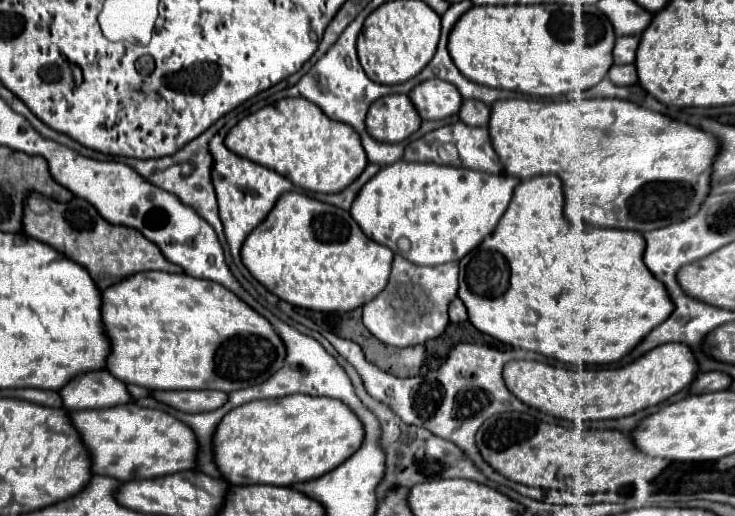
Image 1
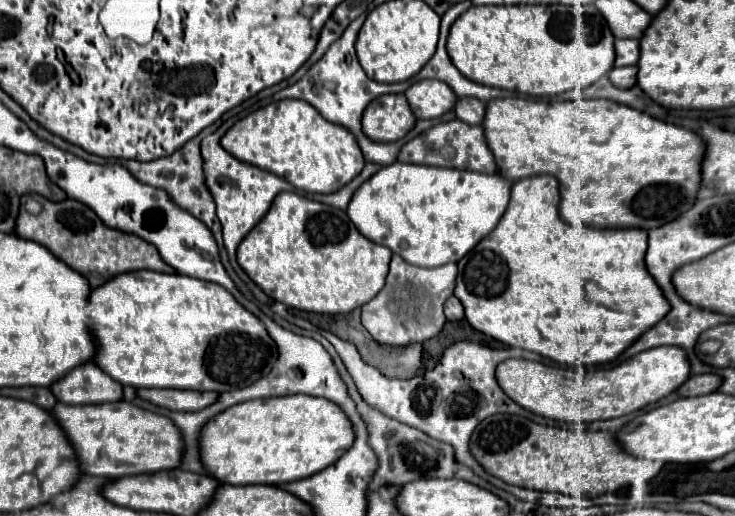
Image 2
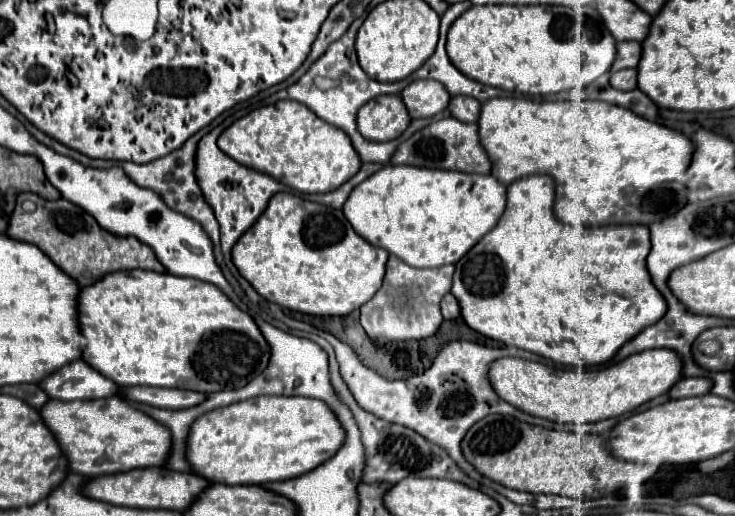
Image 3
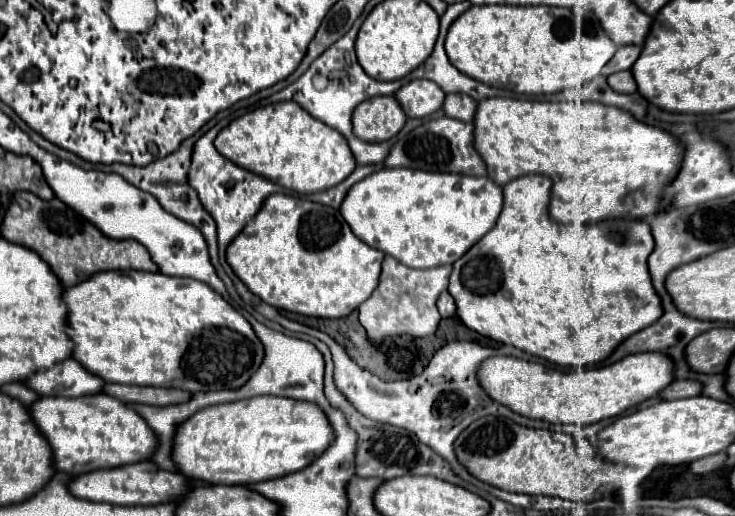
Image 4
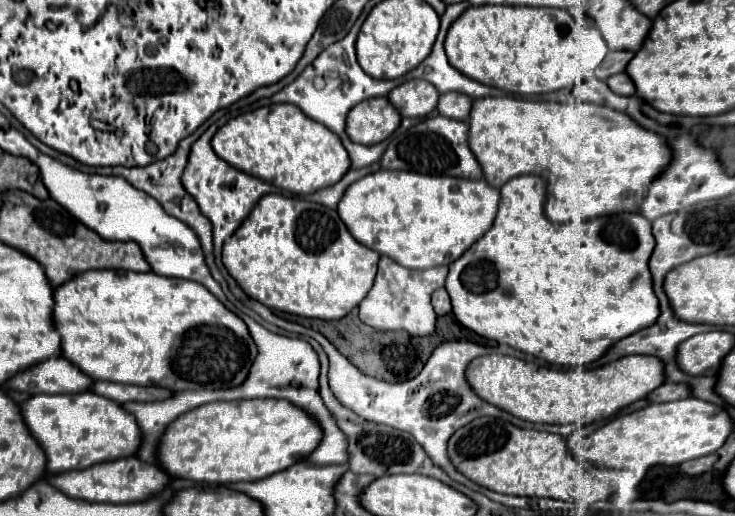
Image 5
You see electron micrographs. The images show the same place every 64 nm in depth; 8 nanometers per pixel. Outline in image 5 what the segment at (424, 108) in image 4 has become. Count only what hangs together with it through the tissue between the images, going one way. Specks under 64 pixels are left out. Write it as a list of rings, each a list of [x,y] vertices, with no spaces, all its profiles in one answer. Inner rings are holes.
[[[406,80],[388,92],[388,102],[400,112],[402,118],[428,116],[438,102],[440,92],[426,80]]]

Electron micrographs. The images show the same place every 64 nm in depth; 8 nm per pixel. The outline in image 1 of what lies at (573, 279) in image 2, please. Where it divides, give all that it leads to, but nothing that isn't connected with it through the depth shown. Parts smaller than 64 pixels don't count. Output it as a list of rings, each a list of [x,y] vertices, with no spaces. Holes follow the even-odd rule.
[[[528,178],[514,188],[510,206],[492,236],[486,236],[476,250],[460,260],[458,298],[464,302],[472,326],[504,344],[568,364],[616,362],[672,312],[672,300],[664,284],[642,262],[646,245],[640,232],[596,226],[574,228],[564,216],[560,178]]]

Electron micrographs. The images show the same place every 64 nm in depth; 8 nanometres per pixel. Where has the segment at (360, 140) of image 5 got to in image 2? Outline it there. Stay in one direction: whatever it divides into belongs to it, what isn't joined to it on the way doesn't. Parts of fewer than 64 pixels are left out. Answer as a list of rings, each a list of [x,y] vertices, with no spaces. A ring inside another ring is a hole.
[[[384,94],[362,112],[362,132],[376,142],[394,142],[414,126],[414,114],[404,94]]]

